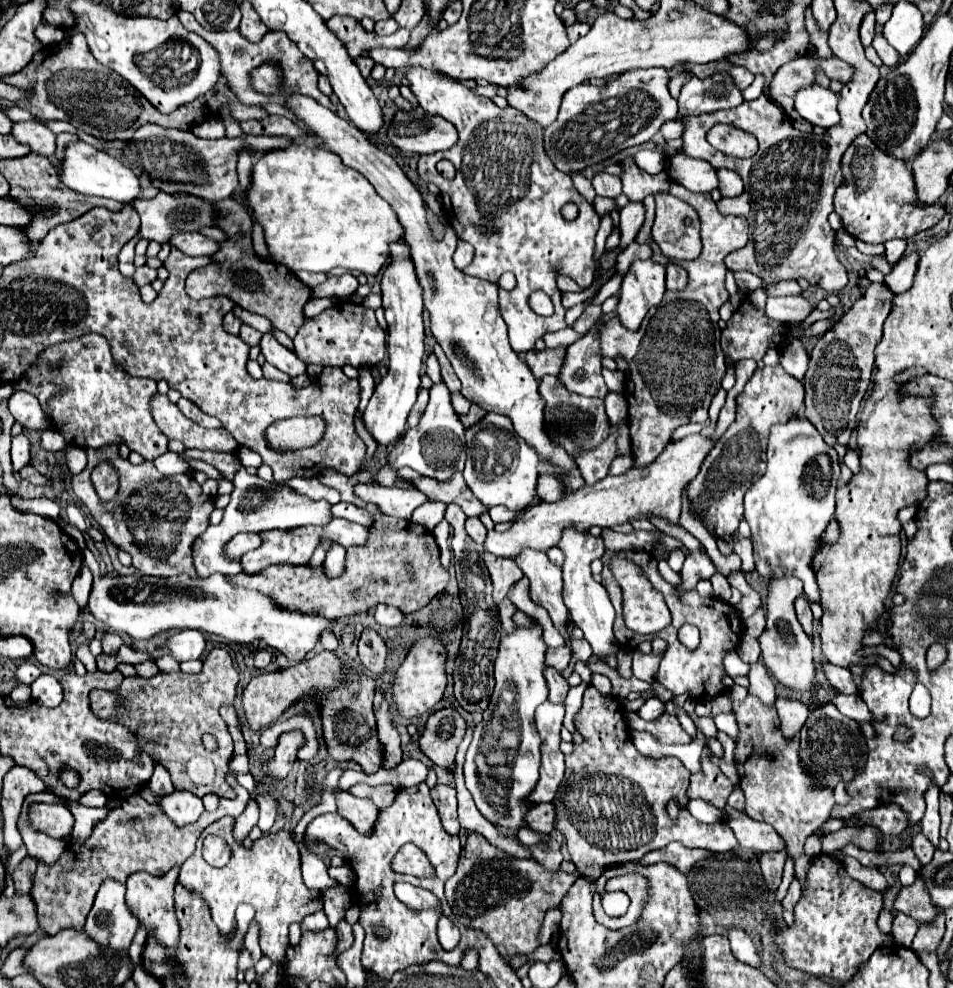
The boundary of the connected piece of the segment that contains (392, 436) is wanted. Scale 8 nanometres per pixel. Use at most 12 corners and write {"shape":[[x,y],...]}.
{"shape":[[390,243],[388,375],[364,423],[392,447],[420,389],[424,301],[410,245]]}

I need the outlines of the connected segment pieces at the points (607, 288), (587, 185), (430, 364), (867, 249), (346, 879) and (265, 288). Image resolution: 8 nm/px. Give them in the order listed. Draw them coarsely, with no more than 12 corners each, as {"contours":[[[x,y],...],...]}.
{"contours":[[[614,275],[603,284],[591,305],[601,305],[618,296],[622,276]],[[572,171],[574,187],[592,203],[596,193],[590,179]],[[434,353],[426,357],[426,375],[440,381],[440,365]],[[855,241],[856,248],[865,255],[877,256],[885,252],[884,244]],[[348,865],[330,867],[332,879],[342,885],[354,883],[354,873]],[[216,201],[226,241],[188,275],[192,299],[226,295],[294,337],[312,289],[258,257],[252,219]]]}

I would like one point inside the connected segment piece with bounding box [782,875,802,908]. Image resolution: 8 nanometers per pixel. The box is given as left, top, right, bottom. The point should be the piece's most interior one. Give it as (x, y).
(794, 893)

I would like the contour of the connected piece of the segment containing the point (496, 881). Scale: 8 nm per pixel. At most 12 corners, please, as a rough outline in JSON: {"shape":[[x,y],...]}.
{"shape":[[468,835],[446,899],[504,961],[580,877]]}

